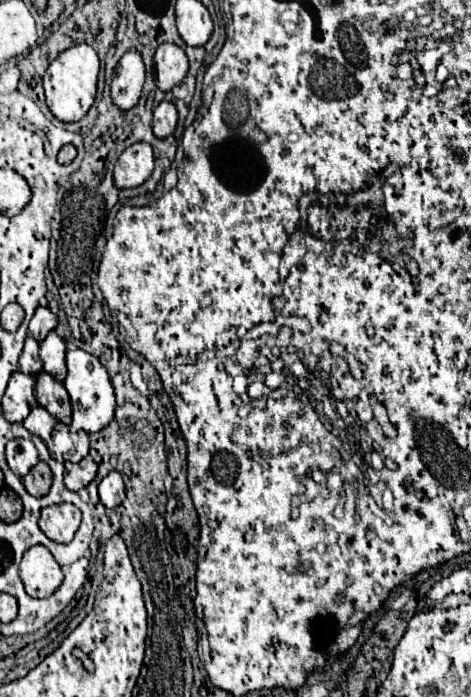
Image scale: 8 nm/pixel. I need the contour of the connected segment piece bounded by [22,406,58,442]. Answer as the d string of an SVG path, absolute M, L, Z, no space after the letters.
M36 406L36 408L32 408L32 412L28 414L28 418L22 424L28 432L32 432L34 436L38 436L46 442L46 440L50 440L50 434L52 434L56 422L58 420L52 414L48 414L42 406Z

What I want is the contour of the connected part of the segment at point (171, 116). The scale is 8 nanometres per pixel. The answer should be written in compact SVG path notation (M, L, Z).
M160 102L158 108L154 110L154 120L152 120L154 136L156 138L168 138L174 132L176 122L178 122L176 106L172 102Z

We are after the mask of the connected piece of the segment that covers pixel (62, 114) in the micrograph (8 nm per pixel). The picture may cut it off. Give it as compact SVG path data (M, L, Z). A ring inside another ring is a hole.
M74 44L52 60L42 80L44 80L46 104L58 120L76 122L86 116L88 108L94 104L94 98L96 98L98 70L100 70L100 60L98 60L96 50L90 44Z

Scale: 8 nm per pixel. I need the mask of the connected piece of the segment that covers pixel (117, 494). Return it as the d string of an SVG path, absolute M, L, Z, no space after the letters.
M112 470L100 484L98 484L98 494L100 502L106 508L116 508L124 500L124 480L122 474Z

